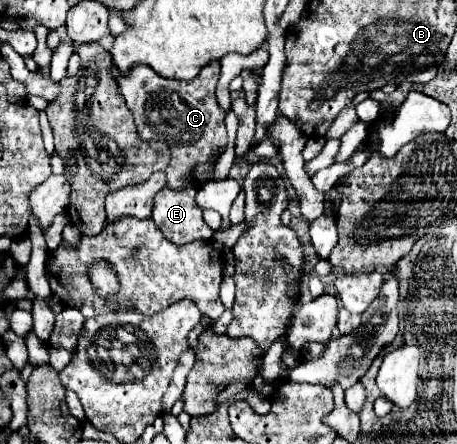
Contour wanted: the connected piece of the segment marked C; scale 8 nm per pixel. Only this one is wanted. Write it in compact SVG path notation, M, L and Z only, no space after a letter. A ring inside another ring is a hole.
M219 61L207 63L197 79L185 83L177 79L165 79L157 75L145 63L135 63L125 75L117 71L119 93L123 95L129 111L135 117L137 135L141 141L163 141L171 149L171 161L167 167L167 185L181 189L191 183L191 177L197 173L199 181L205 181L209 161L217 149L227 147L225 131L225 111L219 107L215 97L215 87L219 81Z

